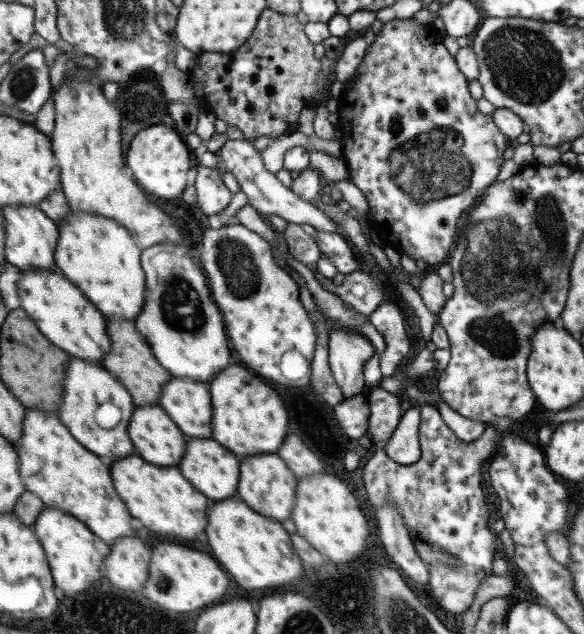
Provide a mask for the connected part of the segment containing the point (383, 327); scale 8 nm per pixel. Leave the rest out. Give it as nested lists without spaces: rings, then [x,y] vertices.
[[[396,297],[389,298],[370,315],[370,321],[385,338],[386,349],[380,354],[379,362],[382,377],[396,375],[398,366],[412,352],[412,339],[406,332],[404,316]]]

